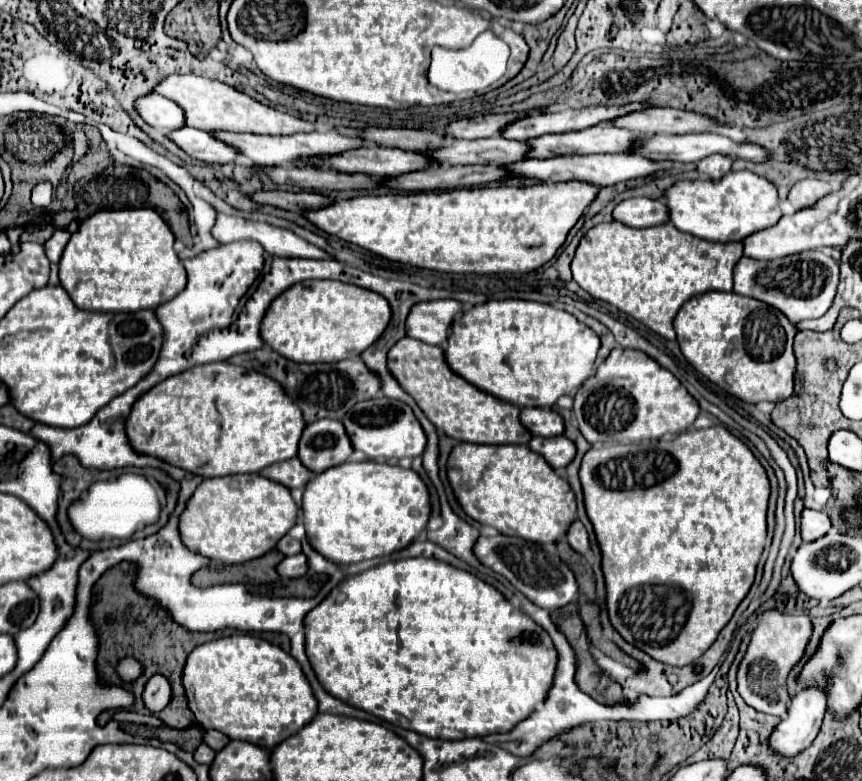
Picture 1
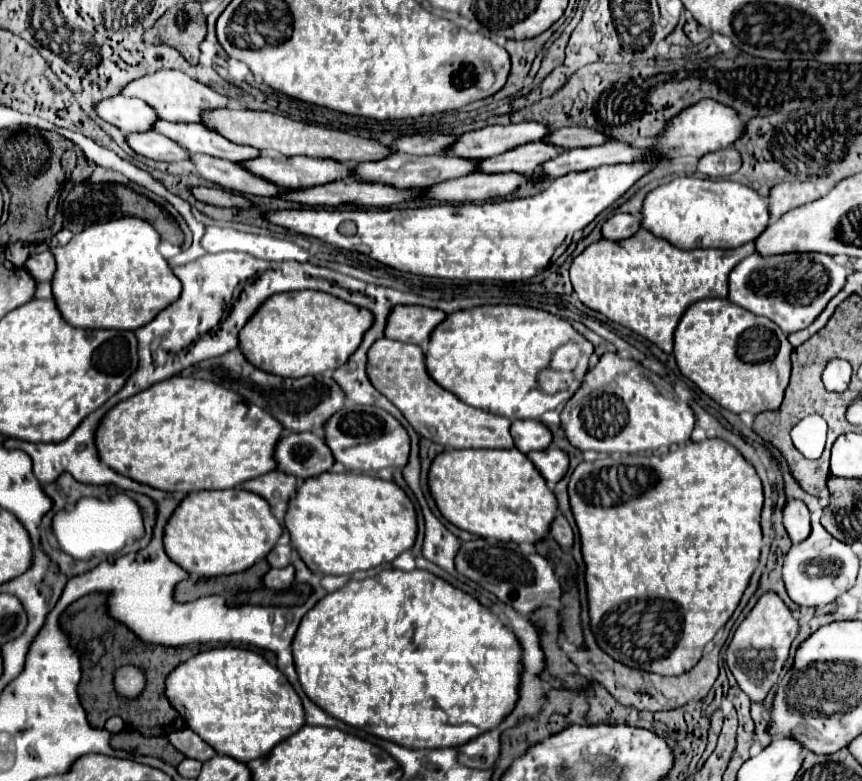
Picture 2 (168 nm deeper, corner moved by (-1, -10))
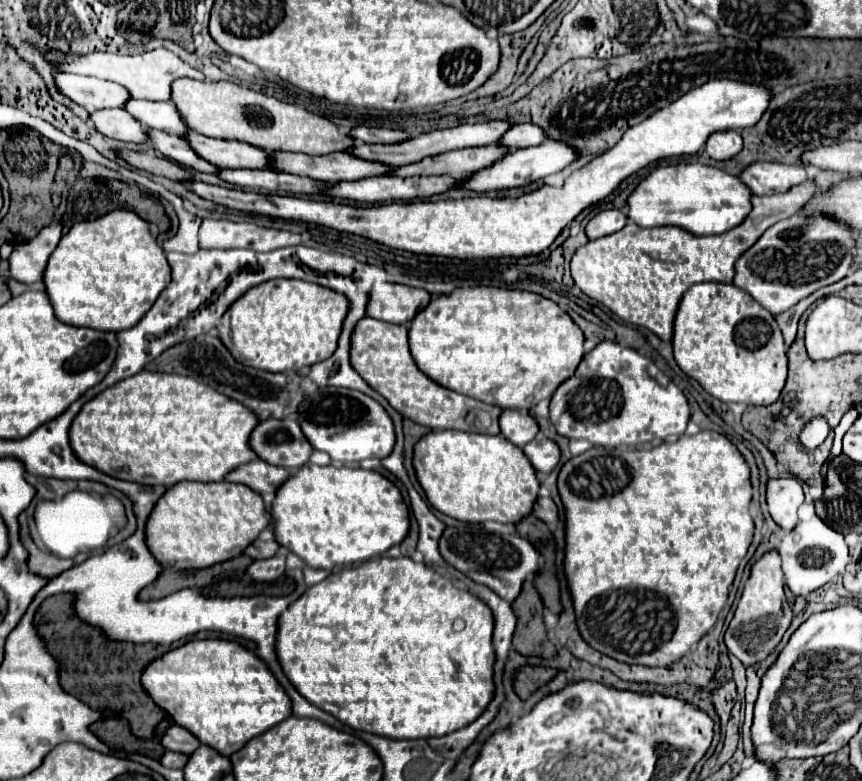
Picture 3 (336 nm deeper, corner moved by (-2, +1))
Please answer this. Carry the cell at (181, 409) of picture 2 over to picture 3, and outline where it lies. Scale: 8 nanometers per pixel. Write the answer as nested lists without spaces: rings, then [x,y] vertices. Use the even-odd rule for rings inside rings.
[[[140,372],[116,382],[116,386],[110,386],[108,390],[96,394],[96,398],[88,400],[72,420],[68,438],[76,458],[112,478],[160,486],[172,486],[182,480],[220,482],[228,472],[256,458],[248,444],[256,422],[258,420],[252,410],[206,384],[178,374]]]

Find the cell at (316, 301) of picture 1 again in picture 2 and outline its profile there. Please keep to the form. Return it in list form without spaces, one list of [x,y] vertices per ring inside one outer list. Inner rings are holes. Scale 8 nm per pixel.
[[[291,291],[269,297],[255,317],[239,333],[239,345],[247,359],[267,373],[281,377],[305,377],[335,371],[359,349],[363,333],[371,329],[373,313],[323,291]]]

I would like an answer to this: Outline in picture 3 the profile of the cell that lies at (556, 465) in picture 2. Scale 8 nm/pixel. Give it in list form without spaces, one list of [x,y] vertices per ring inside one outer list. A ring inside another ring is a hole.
[[[536,436],[522,450],[538,474],[550,474],[560,460],[558,444],[544,436]]]

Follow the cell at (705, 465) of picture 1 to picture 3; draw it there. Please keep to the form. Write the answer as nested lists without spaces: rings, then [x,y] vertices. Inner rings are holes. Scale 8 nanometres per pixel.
[[[698,432],[696,436],[680,436],[676,442],[664,442],[650,450],[632,450],[632,448],[590,448],[580,456],[570,458],[558,474],[558,492],[566,512],[566,548],[564,548],[564,574],[568,590],[574,604],[576,624],[582,638],[598,652],[626,664],[642,666],[668,666],[678,662],[688,650],[698,644],[698,640],[714,626],[718,614],[722,612],[728,590],[734,582],[736,568],[744,558],[752,534],[754,522],[748,512],[752,500],[750,486],[750,468],[738,448],[720,436],[718,432]]]

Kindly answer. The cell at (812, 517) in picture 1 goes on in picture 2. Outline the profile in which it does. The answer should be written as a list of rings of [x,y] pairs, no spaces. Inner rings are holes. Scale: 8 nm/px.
[[[789,499],[783,509],[783,525],[793,543],[805,541],[811,535],[811,521],[809,521],[807,505],[801,501]]]

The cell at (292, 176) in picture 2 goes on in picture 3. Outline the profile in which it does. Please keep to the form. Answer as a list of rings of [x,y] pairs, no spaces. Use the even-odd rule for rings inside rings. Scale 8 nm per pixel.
[[[192,130],[184,134],[184,140],[200,158],[218,168],[268,168],[268,154],[246,142],[208,138]]]

